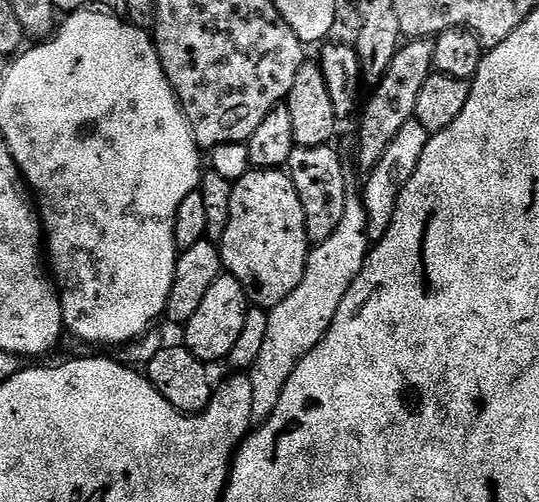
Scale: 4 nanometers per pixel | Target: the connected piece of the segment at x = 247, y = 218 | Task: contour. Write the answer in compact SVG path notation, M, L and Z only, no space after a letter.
M251 169L240 181L233 183L232 204L228 216L228 228L220 243L222 265L246 290L247 299L255 307L273 308L298 287L306 271L306 259L312 244L306 239L304 208L289 173L281 170Z

